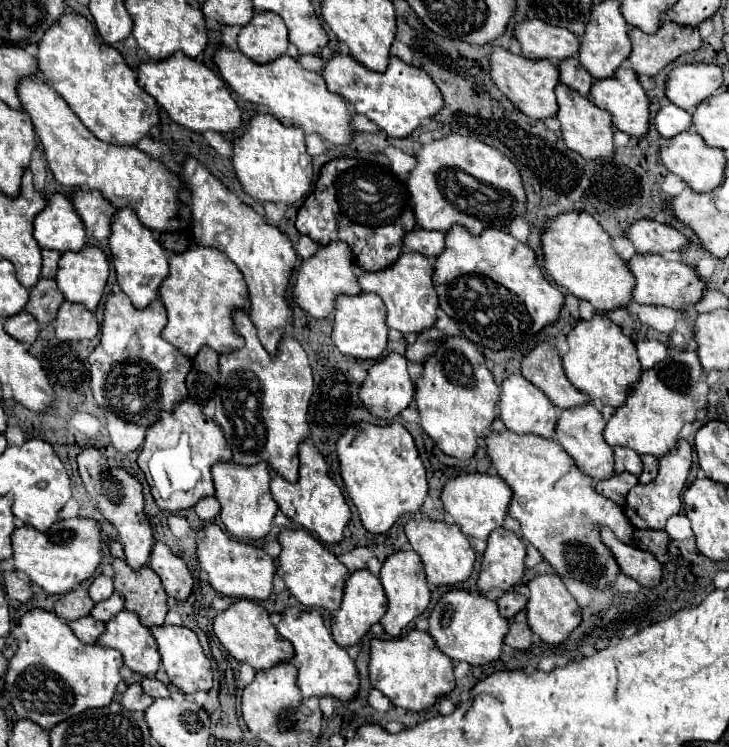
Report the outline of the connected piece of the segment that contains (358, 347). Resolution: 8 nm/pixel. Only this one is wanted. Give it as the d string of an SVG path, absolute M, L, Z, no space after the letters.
M358 294L358 296L340 296L336 300L334 312L334 330L332 340L336 348L358 360L378 360L388 344L388 324L386 324L386 306L378 294Z

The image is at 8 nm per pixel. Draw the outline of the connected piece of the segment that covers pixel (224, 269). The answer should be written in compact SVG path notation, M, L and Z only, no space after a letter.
M196 246L174 254L170 258L170 276L160 286L160 300L168 312L168 324L162 336L184 356L194 358L202 346L210 346L218 354L242 348L244 340L234 328L234 312L246 312L250 298L236 264L226 260L220 250Z

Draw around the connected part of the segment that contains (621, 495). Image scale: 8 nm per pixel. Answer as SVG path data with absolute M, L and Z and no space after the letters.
M622 472L622 474L614 474L610 480L598 482L596 490L598 494L614 500L618 506L624 506L626 502L626 494L630 492L630 488L634 488L638 484L638 476Z

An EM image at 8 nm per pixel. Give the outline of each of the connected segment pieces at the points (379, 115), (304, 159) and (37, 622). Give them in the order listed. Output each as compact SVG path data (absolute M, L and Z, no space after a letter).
M338 54L324 60L326 60L324 78L330 92L336 92L344 100L348 100L358 114L364 114L368 120L376 122L388 136L394 138L410 136L424 118L434 116L444 106L442 92L434 84L434 80L422 68L408 66L406 62L394 56L390 58L388 70L382 74L364 68L348 54Z
M256 114L246 132L234 142L232 164L244 190L256 200L292 206L312 186L312 156L306 152L304 132L300 128L288 128L268 114Z
M38 608L22 616L20 628L24 640L18 642L18 650L6 672L6 688L20 718L32 720L44 730L50 730L70 716L92 708L106 708L106 704L112 702L116 686L122 680L120 668L124 666L118 650L100 644L82 644L64 620L54 612Z

